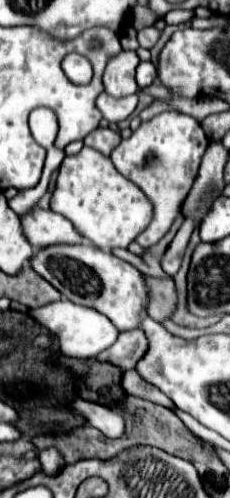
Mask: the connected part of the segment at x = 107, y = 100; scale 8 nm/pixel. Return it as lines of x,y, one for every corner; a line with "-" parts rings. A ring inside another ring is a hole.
102,93
96,101
96,107
102,111
104,119
110,123
120,123
126,117
130,117
130,113
134,111
134,97
124,97
124,99
116,99
108,93

